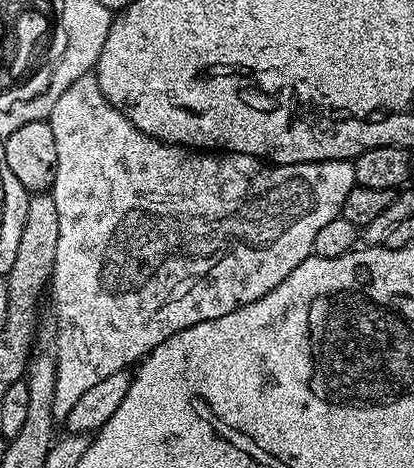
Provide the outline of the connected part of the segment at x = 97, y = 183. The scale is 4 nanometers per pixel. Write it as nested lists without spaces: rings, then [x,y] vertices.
[[[91,72],[75,80],[62,92],[57,104],[53,104],[49,121],[53,128],[53,141],[57,143],[57,172],[49,193],[53,196],[53,204],[57,204],[57,221],[61,231],[61,236],[57,236],[57,260],[53,264],[49,287],[50,293],[55,296],[53,317],[57,327],[53,343],[57,368],[53,416],[57,420],[65,420],[69,416],[69,408],[73,408],[73,404],[77,404],[77,400],[89,392],[89,388],[113,376],[113,372],[134,367],[147,357],[149,351],[157,348],[157,344],[169,340],[169,336],[185,328],[193,328],[193,324],[217,320],[217,316],[225,316],[245,304],[253,304],[253,300],[261,300],[265,292],[273,292],[273,288],[277,288],[277,284],[281,284],[281,280],[285,280],[285,276],[289,276],[297,264],[312,257],[313,240],[317,240],[317,232],[321,232],[329,220],[342,215],[345,196],[349,196],[355,186],[355,165],[349,160],[276,166],[248,154],[200,152],[157,140],[137,129],[121,111],[109,104],[109,100],[105,100]]]

